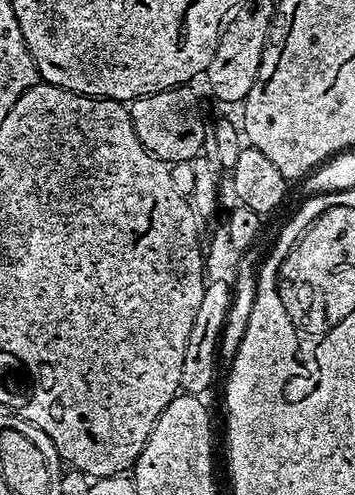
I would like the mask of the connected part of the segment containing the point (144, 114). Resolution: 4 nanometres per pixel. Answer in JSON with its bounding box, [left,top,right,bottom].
[129,87,208,162]

